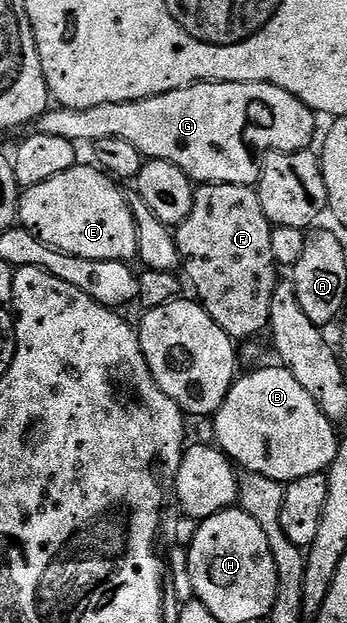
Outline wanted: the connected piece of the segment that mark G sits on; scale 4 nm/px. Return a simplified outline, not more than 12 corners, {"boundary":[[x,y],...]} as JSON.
{"boundary":[[191,84],[35,131],[122,138],[197,185],[260,179],[317,113],[273,84]]}

